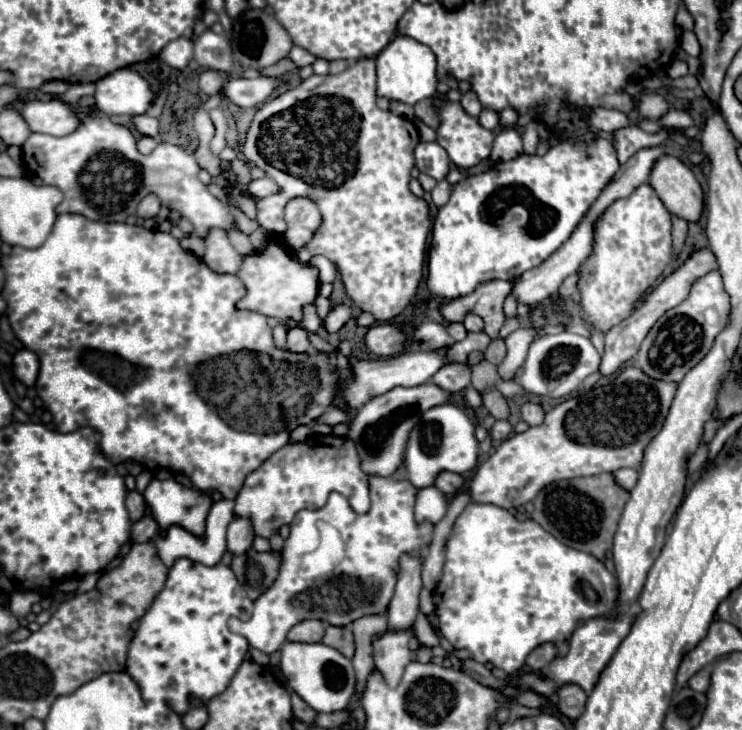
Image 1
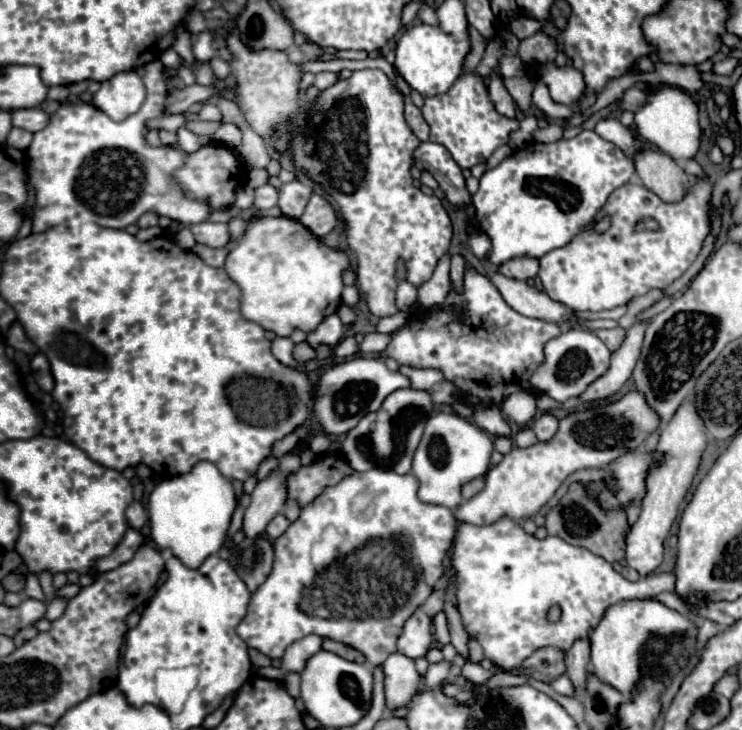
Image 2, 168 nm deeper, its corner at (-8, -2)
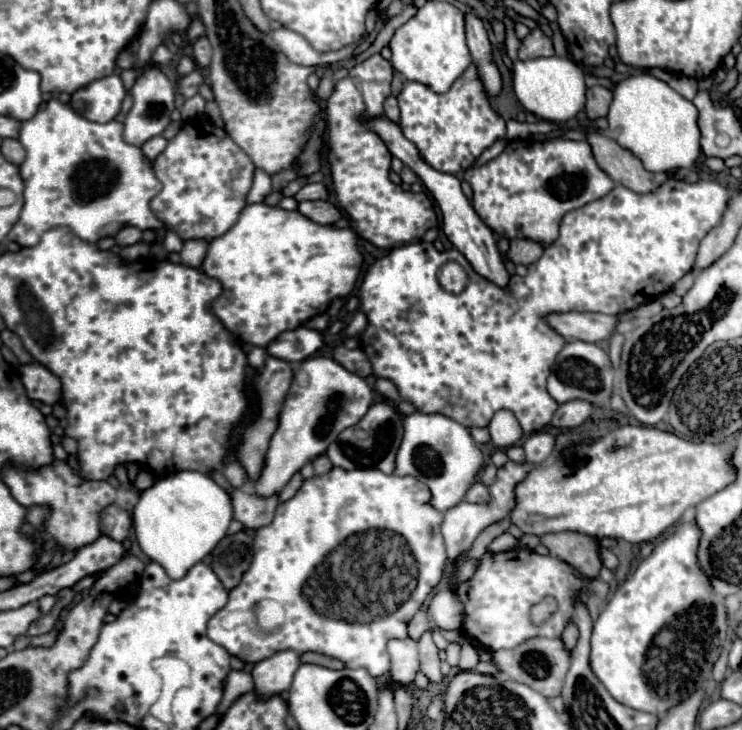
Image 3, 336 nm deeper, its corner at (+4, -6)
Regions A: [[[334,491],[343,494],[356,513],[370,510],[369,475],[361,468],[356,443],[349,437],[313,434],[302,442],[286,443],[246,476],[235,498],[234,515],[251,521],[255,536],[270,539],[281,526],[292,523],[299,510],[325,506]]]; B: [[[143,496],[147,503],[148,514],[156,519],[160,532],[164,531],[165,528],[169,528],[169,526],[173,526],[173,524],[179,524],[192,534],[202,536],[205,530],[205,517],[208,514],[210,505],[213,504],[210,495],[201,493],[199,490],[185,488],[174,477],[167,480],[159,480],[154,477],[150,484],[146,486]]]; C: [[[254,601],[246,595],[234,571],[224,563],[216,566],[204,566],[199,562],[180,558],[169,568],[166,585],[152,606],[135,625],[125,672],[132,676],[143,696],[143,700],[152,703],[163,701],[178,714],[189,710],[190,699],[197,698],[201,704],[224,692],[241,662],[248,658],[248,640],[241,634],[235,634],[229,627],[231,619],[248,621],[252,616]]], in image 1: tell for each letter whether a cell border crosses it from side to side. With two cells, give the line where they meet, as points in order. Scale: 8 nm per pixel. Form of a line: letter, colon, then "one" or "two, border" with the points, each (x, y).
A: one
B: one
C: one

